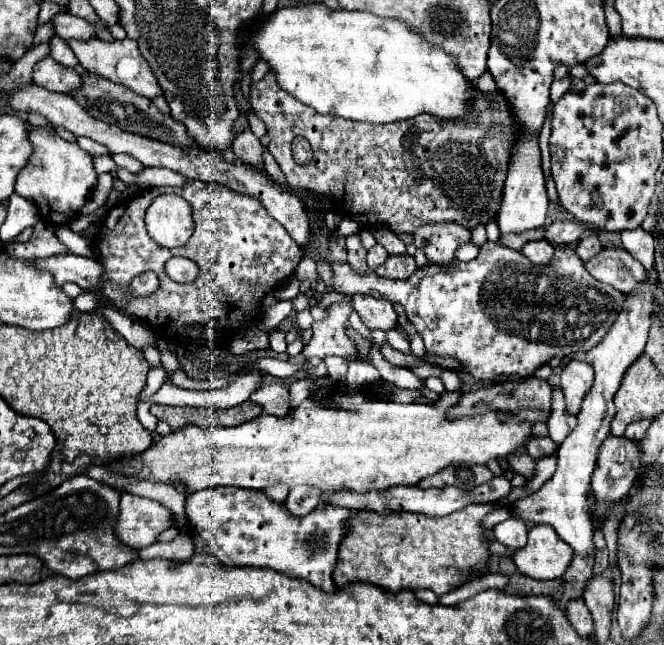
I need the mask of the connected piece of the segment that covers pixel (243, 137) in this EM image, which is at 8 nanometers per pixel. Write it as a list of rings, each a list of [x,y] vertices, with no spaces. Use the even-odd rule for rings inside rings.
[[[242,131],[236,135],[236,139],[232,141],[232,149],[236,153],[236,157],[256,169],[262,169],[264,167],[264,161],[262,161],[262,145],[260,145],[260,139],[250,131]]]

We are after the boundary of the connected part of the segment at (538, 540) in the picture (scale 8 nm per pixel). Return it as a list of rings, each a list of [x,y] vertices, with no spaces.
[[[534,525],[528,543],[512,557],[514,565],[532,579],[558,579],[572,561],[572,547],[548,525]]]

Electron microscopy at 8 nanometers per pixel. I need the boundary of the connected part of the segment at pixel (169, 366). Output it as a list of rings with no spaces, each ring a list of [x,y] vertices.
[[[162,351],[162,367],[166,369],[166,377],[170,377],[170,373],[174,373],[180,365],[178,365],[178,359],[176,359],[176,355],[174,353],[170,353],[170,351]]]

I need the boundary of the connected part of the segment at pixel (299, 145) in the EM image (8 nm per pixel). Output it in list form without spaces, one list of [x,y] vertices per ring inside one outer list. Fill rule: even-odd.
[[[296,139],[296,161],[300,165],[308,165],[312,161],[312,149],[306,139]]]

